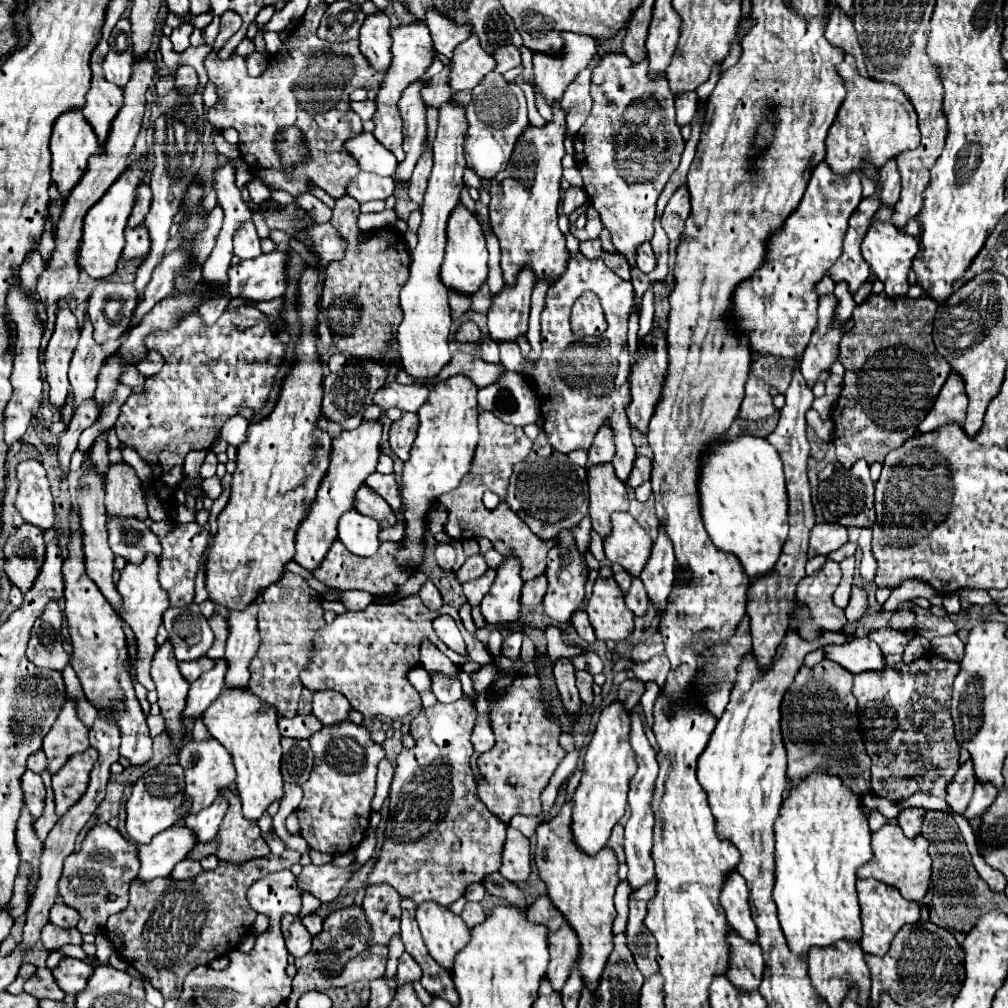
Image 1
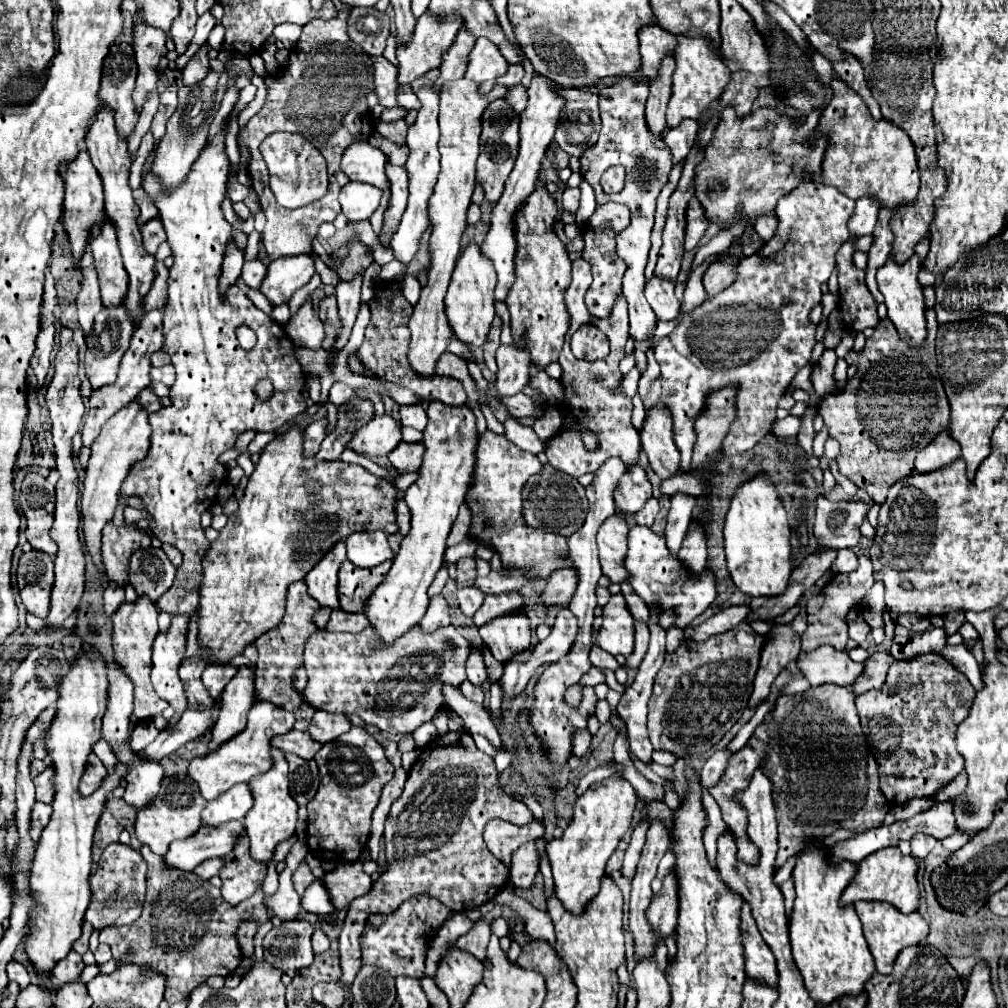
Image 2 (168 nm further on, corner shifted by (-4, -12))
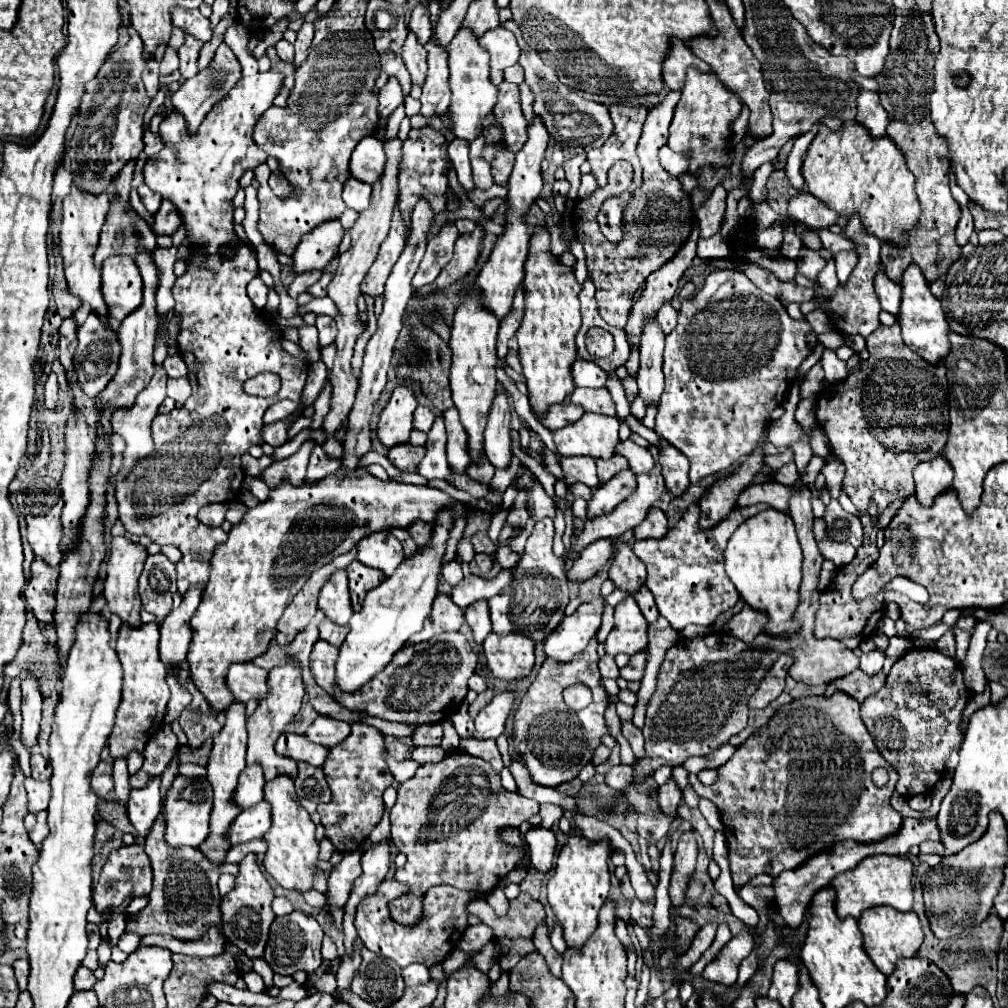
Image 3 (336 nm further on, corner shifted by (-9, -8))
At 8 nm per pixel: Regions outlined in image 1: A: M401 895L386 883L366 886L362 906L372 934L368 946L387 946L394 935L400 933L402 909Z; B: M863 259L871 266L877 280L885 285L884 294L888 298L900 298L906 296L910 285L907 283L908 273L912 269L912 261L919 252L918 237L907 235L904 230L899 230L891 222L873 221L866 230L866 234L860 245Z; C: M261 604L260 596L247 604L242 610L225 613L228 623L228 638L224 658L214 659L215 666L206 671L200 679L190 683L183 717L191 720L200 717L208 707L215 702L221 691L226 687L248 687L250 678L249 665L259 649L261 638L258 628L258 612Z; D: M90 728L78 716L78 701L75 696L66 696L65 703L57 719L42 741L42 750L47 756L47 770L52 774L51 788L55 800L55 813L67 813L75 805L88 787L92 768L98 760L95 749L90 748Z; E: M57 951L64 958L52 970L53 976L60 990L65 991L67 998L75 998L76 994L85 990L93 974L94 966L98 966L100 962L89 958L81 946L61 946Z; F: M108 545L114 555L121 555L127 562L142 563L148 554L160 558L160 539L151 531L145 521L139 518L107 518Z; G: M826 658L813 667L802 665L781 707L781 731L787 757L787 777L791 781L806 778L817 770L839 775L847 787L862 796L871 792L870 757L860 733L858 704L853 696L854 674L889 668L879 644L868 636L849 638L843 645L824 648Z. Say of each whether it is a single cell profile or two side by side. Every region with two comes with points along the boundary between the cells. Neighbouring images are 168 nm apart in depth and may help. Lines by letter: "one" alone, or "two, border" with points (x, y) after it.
A: one
B: one
C: two, border (224, 658), (228, 664), (225, 674), (226, 686)
D: two, border (90, 748), (73, 754), (52, 774)
E: two, border (64, 956), (72, 956), (84, 960), (93, 966)
F: one
G: two, border (826, 658), (836, 662), (853, 674)

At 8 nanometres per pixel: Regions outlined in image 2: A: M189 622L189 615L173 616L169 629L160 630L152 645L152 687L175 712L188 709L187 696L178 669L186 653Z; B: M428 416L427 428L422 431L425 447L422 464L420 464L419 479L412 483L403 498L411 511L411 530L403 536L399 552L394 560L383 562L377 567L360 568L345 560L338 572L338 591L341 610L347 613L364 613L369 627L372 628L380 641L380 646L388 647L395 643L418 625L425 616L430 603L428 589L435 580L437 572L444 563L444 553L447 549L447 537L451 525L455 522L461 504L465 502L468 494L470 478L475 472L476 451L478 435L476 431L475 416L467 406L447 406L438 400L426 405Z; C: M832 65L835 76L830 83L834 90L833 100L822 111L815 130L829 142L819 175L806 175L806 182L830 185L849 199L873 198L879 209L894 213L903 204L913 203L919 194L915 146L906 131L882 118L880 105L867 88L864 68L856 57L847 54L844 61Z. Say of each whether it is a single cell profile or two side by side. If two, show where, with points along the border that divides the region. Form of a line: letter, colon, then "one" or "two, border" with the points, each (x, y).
A: one
B: two, border (392, 560), (386, 575), (365, 599), (362, 605), (363, 611)
C: two, border (835, 77), (840, 78), (860, 97), (874, 118), (881, 118)

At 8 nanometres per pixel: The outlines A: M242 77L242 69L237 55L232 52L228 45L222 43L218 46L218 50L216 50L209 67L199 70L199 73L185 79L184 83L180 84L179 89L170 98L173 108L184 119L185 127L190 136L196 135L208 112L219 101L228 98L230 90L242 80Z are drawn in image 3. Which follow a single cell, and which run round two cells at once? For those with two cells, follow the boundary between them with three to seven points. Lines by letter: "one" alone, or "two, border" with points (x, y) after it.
A: one

